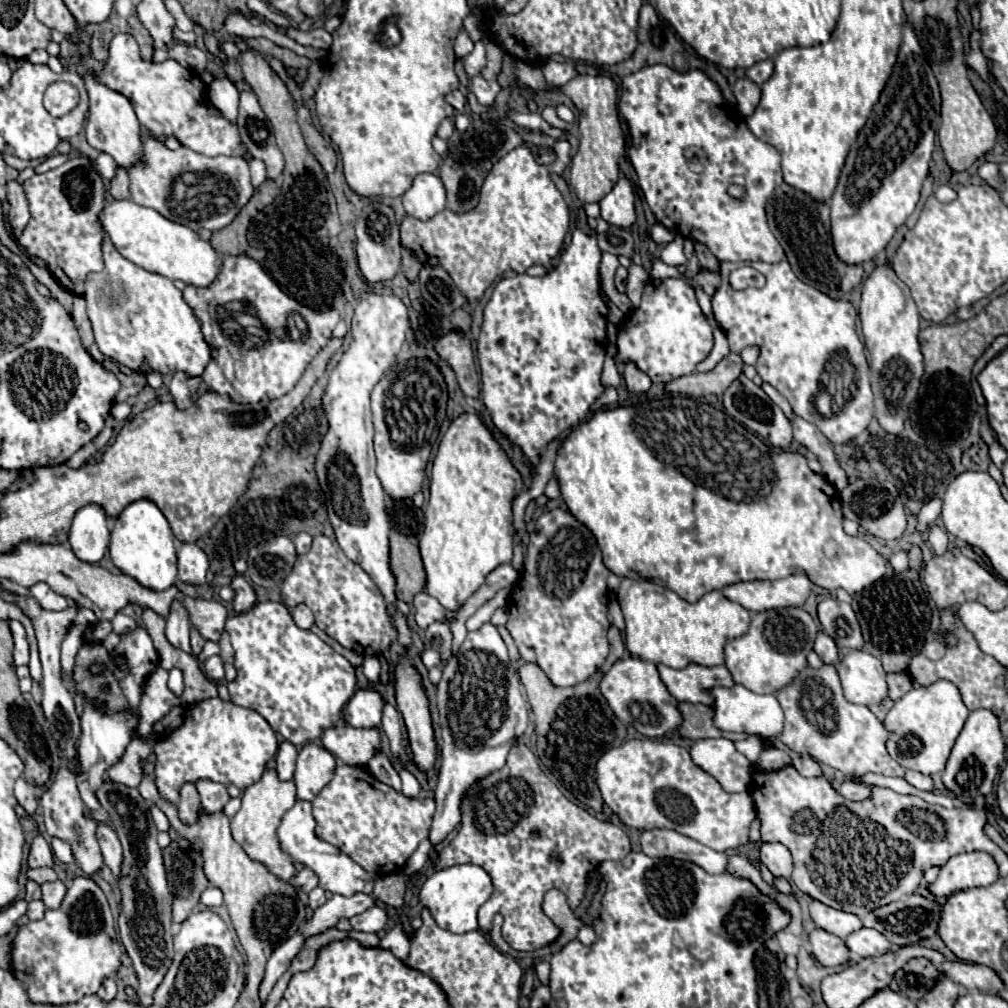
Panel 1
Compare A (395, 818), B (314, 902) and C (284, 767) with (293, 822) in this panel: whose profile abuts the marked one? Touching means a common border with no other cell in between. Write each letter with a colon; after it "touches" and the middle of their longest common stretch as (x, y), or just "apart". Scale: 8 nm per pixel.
A: touches (337, 846)
B: touches (323, 889)
C: apart

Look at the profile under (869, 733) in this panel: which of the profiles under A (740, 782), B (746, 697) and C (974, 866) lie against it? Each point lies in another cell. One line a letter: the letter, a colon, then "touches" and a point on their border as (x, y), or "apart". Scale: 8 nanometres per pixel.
A: apart
B: touches (783, 714)
C: apart

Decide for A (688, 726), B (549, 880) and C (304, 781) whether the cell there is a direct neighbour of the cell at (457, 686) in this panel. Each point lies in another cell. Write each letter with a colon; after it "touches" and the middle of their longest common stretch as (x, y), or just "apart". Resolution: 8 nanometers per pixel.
A: apart
B: touches (481, 780)
C: apart

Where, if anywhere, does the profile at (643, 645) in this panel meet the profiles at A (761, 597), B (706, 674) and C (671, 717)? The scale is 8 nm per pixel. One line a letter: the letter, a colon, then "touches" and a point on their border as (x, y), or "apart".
A: touches (736, 602)
B: touches (689, 664)
C: touches (641, 658)

